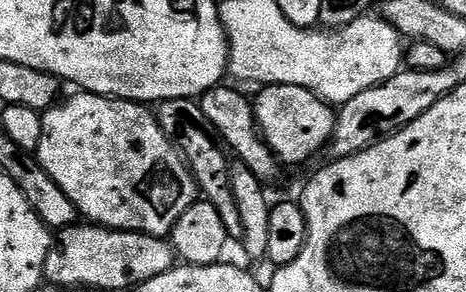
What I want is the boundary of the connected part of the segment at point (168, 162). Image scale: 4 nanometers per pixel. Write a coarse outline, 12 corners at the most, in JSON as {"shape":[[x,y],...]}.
{"shape":[[73,94],[35,152],[88,222],[168,236],[199,192],[148,106]]}

